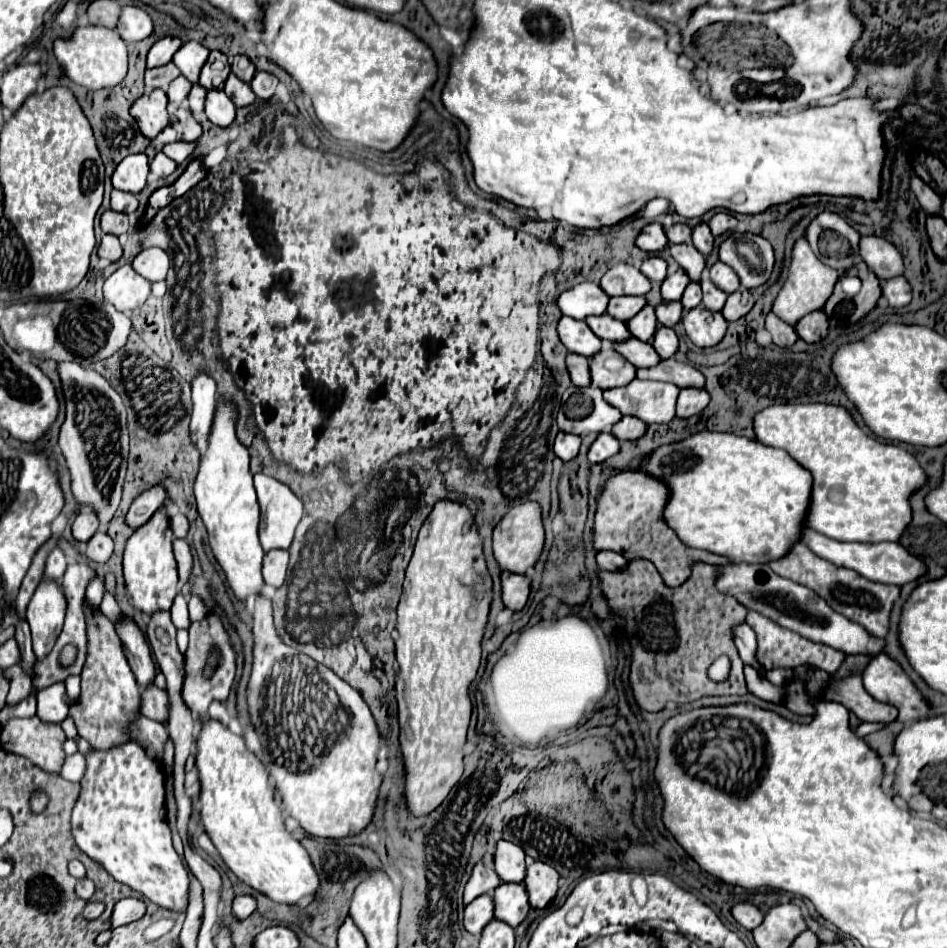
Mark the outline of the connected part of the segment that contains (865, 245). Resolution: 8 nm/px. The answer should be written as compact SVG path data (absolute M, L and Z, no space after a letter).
M862 236L860 256L868 264L868 268L880 278L880 282L886 282L890 278L904 274L904 264L902 264L900 252L884 238Z

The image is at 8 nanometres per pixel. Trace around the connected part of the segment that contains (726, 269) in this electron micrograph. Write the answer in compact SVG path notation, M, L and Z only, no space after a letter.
M716 262L716 264L710 268L710 280L712 280L720 290L724 290L726 294L732 294L732 292L736 292L736 290L740 288L740 278L738 278L738 274L736 274L730 266L726 266L724 262Z

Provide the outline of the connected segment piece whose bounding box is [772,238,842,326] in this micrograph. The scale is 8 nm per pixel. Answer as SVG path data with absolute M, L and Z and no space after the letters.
M802 238L794 244L794 250L792 250L792 264L790 264L790 274L772 306L772 312L782 318L784 322L788 322L790 326L796 326L806 314L810 312L816 312L816 310L822 310L824 304L828 302L828 298L832 296L834 292L834 286L836 282L840 280L842 272L822 264L818 260L818 256L812 252L810 244Z

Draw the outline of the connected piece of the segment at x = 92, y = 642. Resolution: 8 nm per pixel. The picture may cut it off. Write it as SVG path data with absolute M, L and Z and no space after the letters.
M84 604L84 614L88 622L88 660L82 670L82 694L70 704L70 718L76 722L78 736L98 750L110 750L130 742L128 726L140 714L140 688L128 666L114 624L98 608L88 604Z

